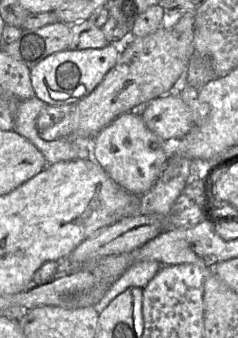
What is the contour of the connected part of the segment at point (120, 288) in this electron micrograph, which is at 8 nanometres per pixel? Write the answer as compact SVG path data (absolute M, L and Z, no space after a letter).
M155 260L135 261L94 305L95 310L100 314L118 295L131 287L144 289L162 268L163 265Z

